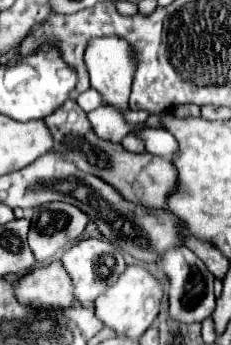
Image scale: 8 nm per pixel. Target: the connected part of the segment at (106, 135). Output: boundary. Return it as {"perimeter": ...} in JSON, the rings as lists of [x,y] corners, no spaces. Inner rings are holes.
{"perimeter":[[[99,106],[93,112],[87,114],[89,122],[93,124],[93,130],[97,132],[97,136],[113,143],[120,143],[123,136],[127,136],[131,130],[135,128],[143,128],[143,124],[137,126],[129,126],[123,120],[123,114],[119,114],[117,110],[111,110],[111,106]]]}

